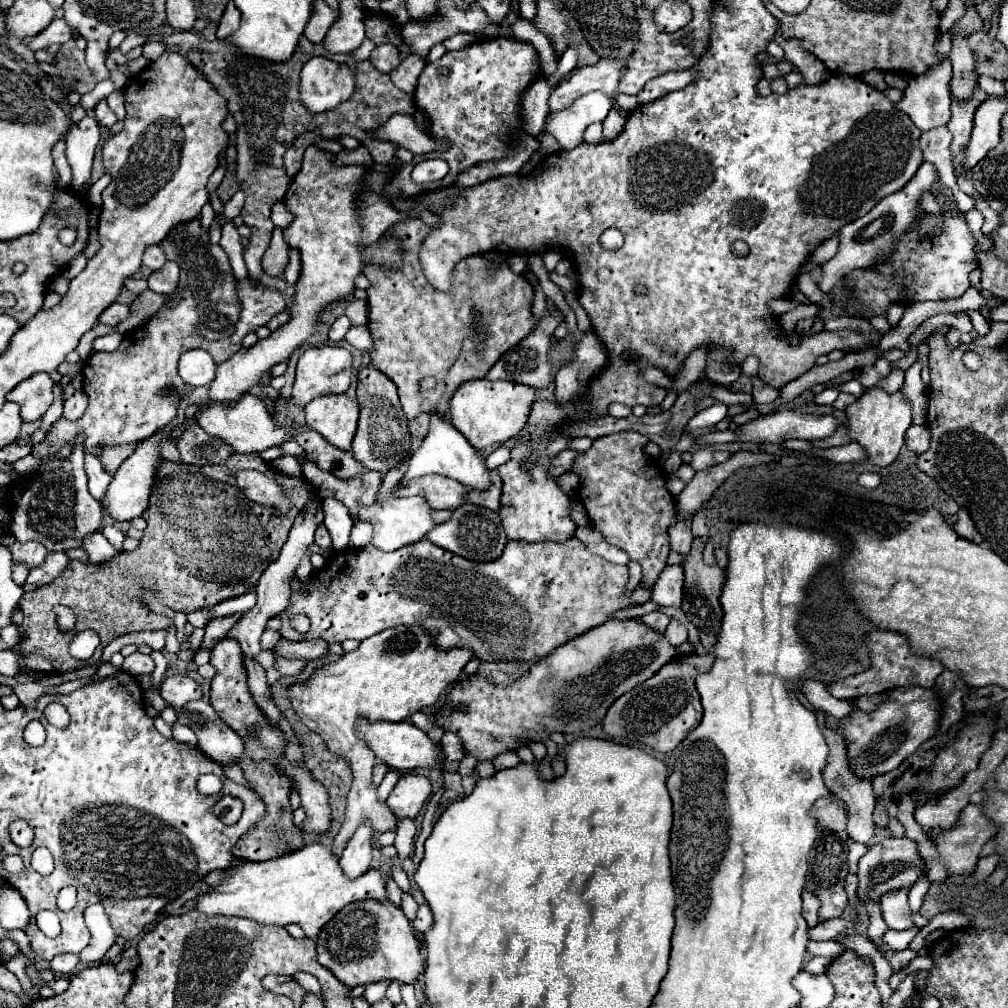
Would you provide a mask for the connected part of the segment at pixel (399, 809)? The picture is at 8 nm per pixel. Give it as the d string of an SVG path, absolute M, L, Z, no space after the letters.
M407 773L399 779L391 795L387 797L387 805L393 809L397 817L409 817L415 819L421 811L423 803L431 795L431 783L423 775Z

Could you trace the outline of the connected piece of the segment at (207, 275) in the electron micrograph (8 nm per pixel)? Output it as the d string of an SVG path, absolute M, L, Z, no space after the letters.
M199 219L177 225L177 229L173 229L173 233L169 233L169 237L161 243L161 249L165 251L167 259L173 259L189 277L189 289L193 297L197 297L201 309L201 325L197 327L197 333L209 341L231 335L241 313L241 301L235 291L237 279L233 277L229 257L219 245L209 243L209 233L201 229Z

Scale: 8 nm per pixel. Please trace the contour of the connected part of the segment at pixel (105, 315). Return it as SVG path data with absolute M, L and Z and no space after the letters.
M113 303L113 305L109 305L109 307L101 313L99 323L105 323L105 325L111 325L111 327L117 327L117 325L123 323L129 315L131 315L131 307L129 307L129 305Z

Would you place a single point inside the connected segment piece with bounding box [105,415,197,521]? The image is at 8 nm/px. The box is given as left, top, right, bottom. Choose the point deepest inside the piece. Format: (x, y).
(128, 495)

